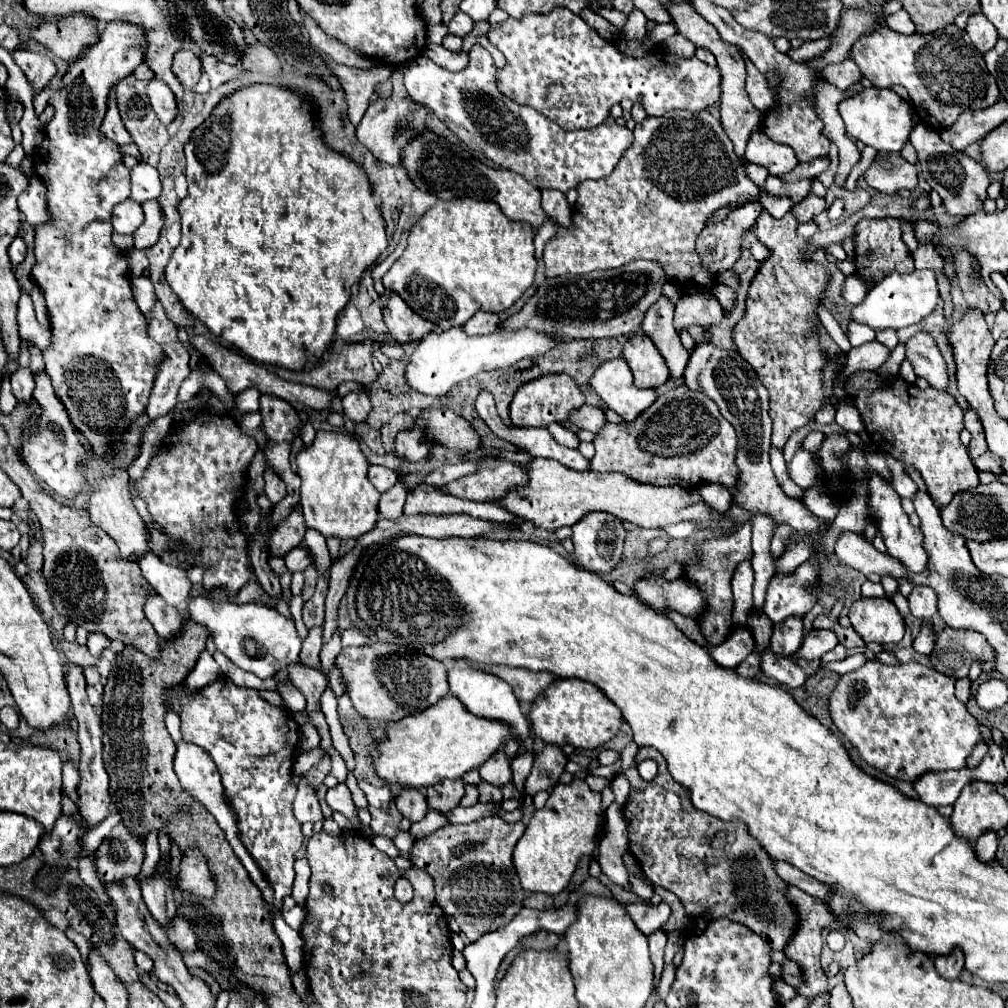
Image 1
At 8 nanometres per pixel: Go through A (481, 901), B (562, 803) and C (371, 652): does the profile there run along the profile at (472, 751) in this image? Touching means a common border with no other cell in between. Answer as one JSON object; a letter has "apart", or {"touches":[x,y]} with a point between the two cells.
{"A":"apart","B":"apart","C":{"touches":[417,712]}}

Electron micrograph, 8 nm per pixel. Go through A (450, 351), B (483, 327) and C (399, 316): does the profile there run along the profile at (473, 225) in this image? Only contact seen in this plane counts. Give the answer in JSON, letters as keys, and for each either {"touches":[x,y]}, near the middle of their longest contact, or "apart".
{"A":{"touches":[452,327]},"B":{"touches":[476,313]},"C":{"touches":[412,309]}}

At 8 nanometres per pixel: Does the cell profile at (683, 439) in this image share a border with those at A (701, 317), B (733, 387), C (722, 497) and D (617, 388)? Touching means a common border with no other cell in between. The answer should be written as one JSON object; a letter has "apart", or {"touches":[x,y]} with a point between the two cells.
{"A":"apart","B":{"touches":[728,422]},"C":{"touches":[713,482]},"D":{"touches":[642,411]}}

